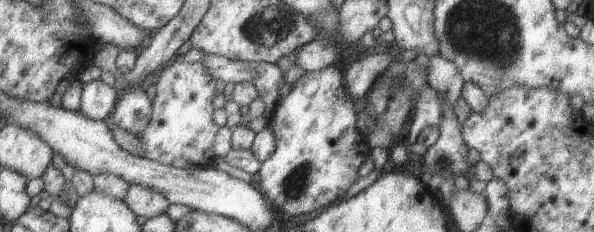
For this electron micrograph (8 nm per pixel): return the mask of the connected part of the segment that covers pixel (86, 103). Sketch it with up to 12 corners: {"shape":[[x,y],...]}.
{"shape":[[101,79],[85,83],[80,113],[107,121],[119,91]]}

